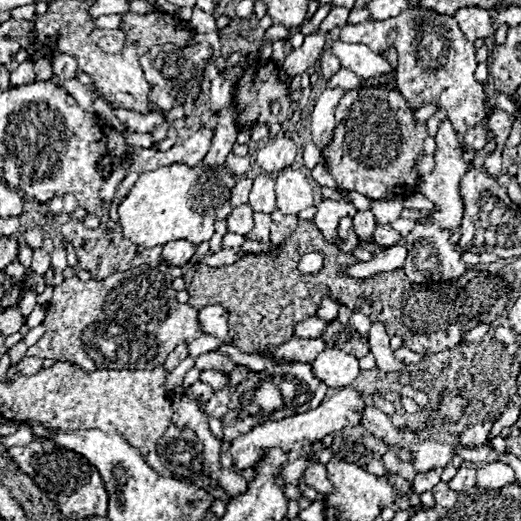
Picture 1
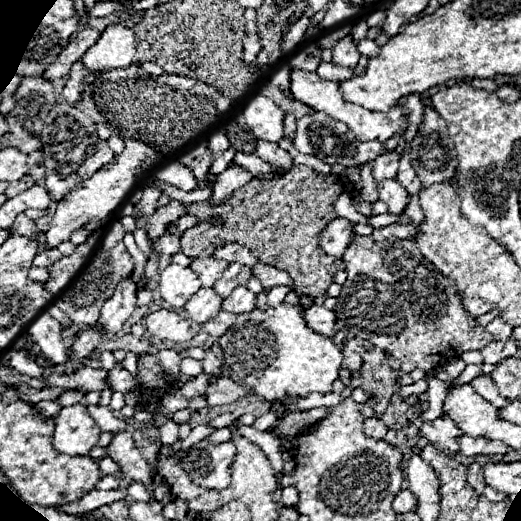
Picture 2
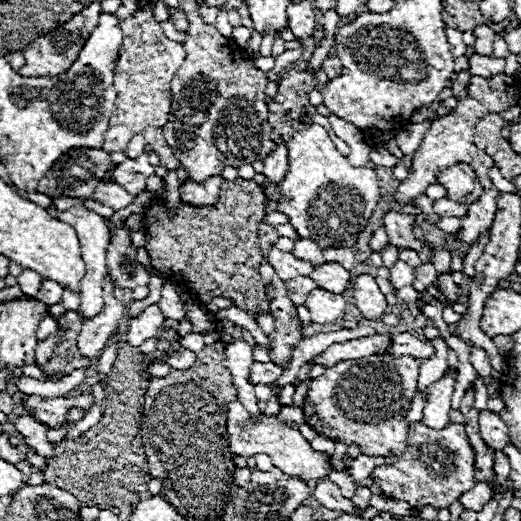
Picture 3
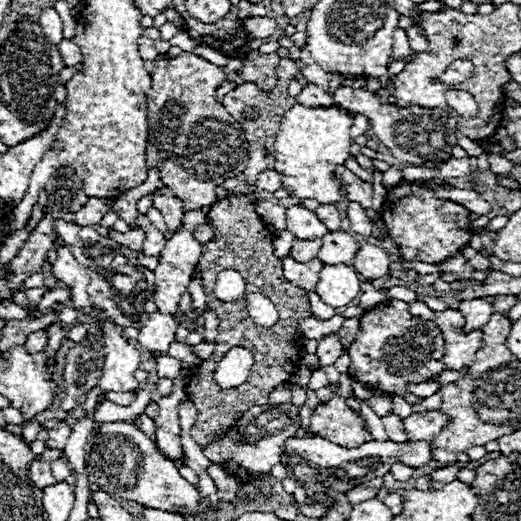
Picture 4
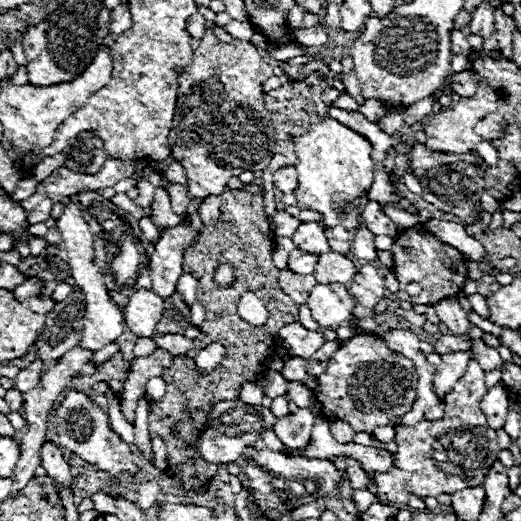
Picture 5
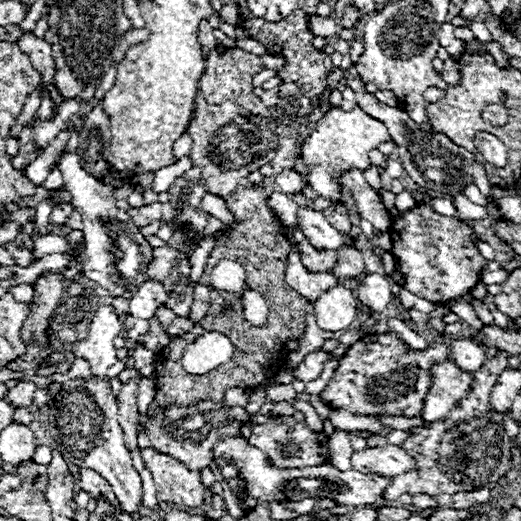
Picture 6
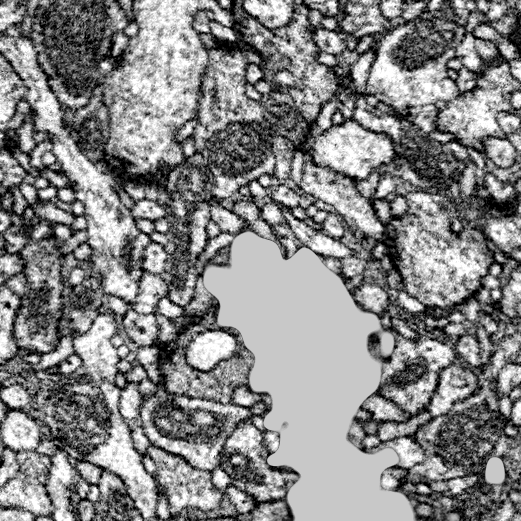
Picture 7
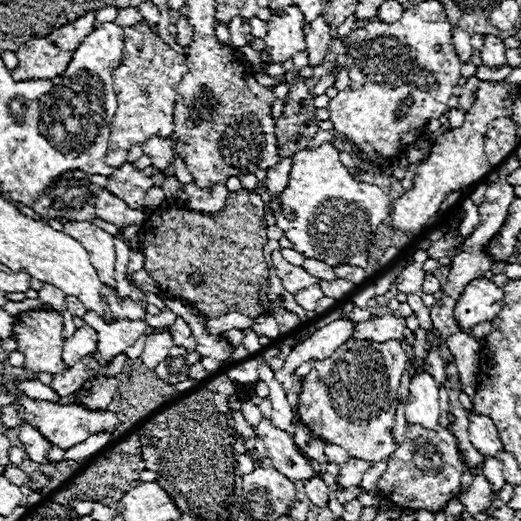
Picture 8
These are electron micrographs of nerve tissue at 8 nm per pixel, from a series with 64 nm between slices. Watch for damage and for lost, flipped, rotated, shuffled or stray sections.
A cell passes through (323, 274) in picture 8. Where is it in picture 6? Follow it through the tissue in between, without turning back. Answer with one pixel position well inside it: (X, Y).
(316, 227)

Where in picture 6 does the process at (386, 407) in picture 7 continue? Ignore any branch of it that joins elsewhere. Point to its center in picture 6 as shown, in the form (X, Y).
(400, 424)

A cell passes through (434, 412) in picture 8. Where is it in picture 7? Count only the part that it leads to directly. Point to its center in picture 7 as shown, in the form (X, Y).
(468, 347)

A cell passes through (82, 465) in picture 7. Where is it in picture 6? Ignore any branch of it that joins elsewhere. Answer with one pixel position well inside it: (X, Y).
(92, 483)

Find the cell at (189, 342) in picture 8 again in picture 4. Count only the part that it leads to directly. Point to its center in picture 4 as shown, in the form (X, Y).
(173, 276)

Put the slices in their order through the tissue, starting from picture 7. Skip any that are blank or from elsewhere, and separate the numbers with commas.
7, 6, 4, 5, 1, 2, 3, 8

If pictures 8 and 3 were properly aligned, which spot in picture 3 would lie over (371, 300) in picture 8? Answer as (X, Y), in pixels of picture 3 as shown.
(383, 318)

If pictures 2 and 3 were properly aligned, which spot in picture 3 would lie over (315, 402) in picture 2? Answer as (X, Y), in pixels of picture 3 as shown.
(349, 128)

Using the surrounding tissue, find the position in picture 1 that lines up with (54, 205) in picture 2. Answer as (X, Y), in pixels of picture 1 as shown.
(474, 173)

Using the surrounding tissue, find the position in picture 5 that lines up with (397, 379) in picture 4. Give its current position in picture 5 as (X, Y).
(366, 407)

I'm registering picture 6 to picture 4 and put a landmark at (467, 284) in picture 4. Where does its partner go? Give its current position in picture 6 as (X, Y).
(461, 329)

